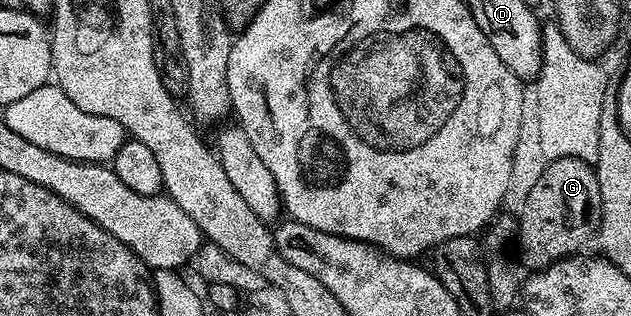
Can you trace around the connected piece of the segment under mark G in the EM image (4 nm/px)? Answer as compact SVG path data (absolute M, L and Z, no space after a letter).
M567 157L550 160L543 175L533 186L519 211L517 225L517 257L529 271L545 269L563 257L572 256L602 226L601 191L596 168L579 158Z

